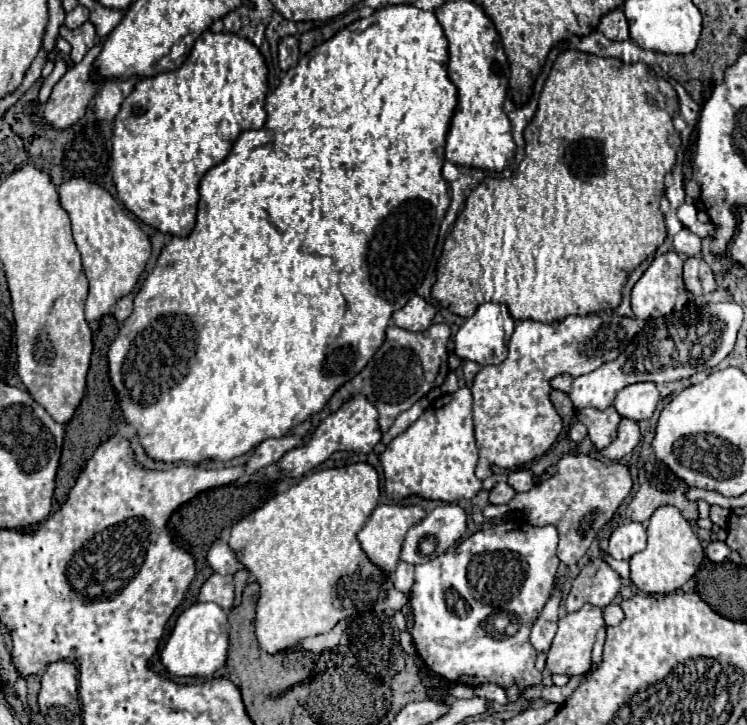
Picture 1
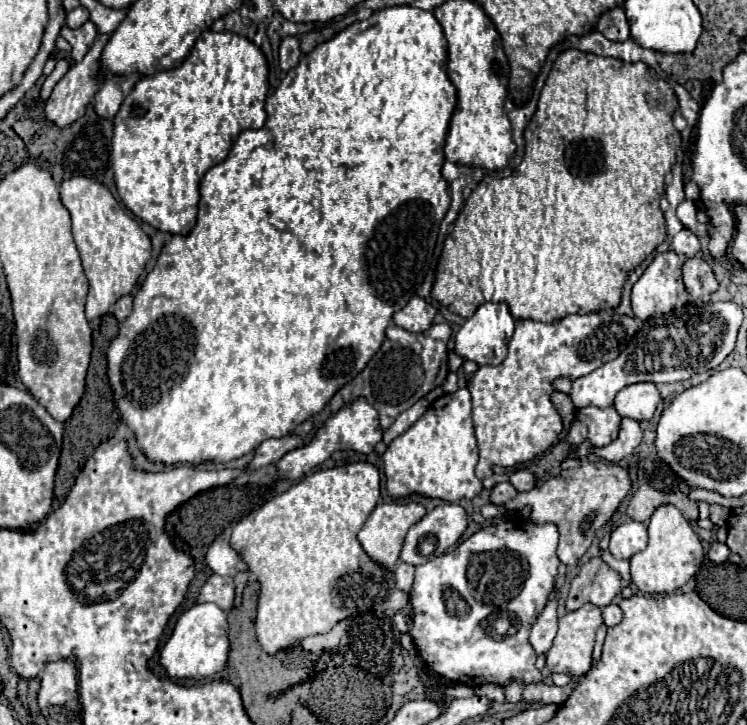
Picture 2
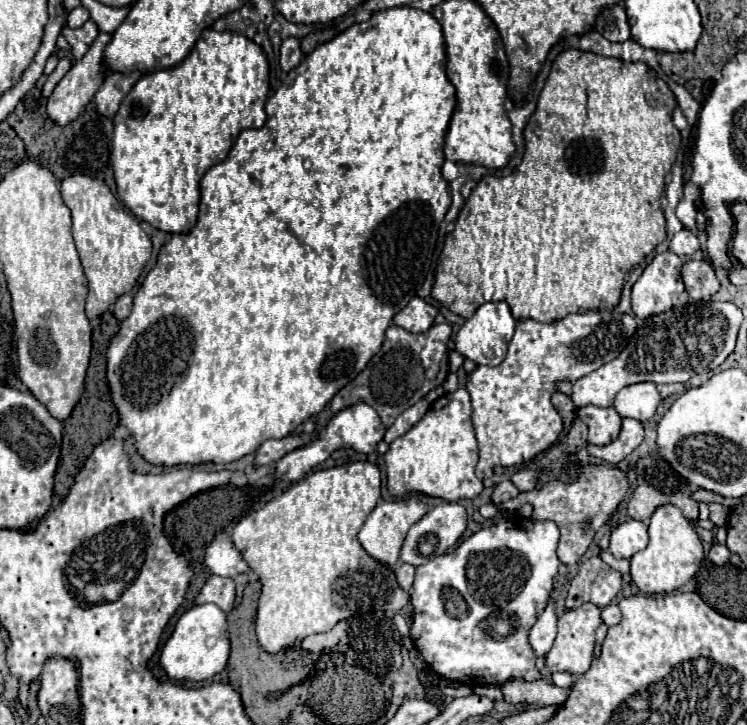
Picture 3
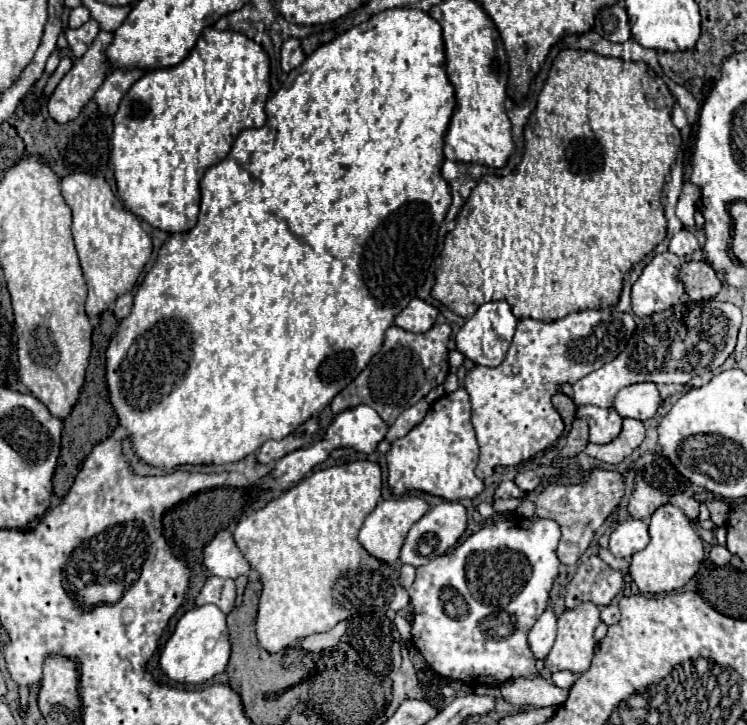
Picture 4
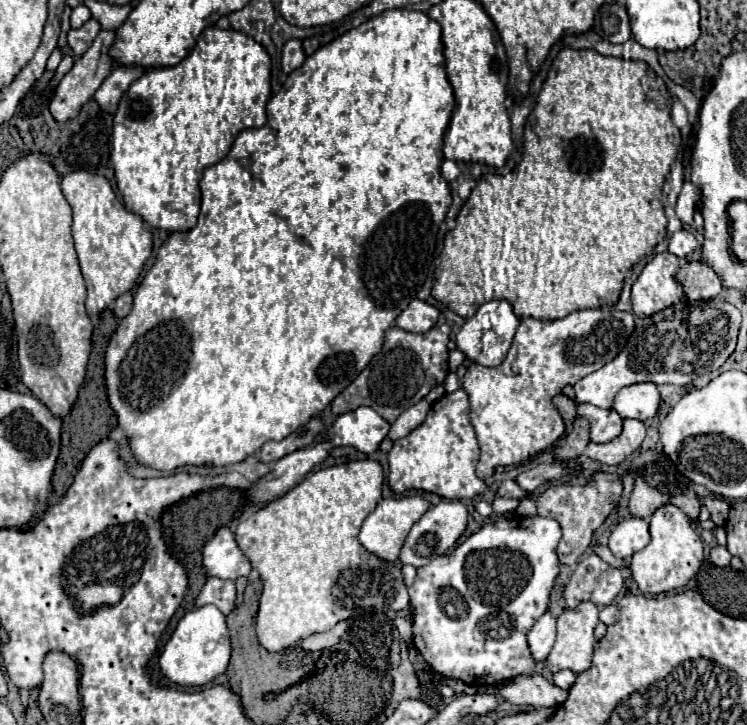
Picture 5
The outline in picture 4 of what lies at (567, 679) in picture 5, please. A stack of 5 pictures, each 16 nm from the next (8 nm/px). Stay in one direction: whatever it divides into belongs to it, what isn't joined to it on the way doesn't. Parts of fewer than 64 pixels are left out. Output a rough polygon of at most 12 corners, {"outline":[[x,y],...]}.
{"outline":[[572,672],[552,674],[554,684],[570,688],[576,676]]}

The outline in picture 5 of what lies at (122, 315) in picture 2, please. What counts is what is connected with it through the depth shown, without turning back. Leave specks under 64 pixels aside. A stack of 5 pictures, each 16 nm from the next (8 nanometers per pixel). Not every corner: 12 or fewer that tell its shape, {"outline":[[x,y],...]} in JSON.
{"outline":[[130,292],[116,298],[116,318],[128,316],[132,308]]}

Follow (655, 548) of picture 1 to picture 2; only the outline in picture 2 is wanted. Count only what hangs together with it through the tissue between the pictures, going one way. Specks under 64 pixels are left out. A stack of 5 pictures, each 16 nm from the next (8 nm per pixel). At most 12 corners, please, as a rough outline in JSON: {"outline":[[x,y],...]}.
{"outline":[[676,506],[652,514],[630,558],[640,592],[666,594],[698,572],[704,548]]}

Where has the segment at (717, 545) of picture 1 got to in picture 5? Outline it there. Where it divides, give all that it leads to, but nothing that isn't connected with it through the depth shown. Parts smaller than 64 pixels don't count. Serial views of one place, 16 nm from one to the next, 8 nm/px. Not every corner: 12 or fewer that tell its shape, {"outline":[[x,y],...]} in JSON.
{"outline":[[714,546],[710,560],[724,568],[730,564],[730,552],[724,546]]}

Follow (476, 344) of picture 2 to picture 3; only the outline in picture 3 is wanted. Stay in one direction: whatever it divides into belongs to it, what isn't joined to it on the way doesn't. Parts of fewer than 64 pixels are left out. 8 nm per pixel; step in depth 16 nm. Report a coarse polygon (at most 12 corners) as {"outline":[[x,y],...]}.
{"outline":[[486,302],[456,334],[456,352],[498,366],[516,320],[506,302]]}

